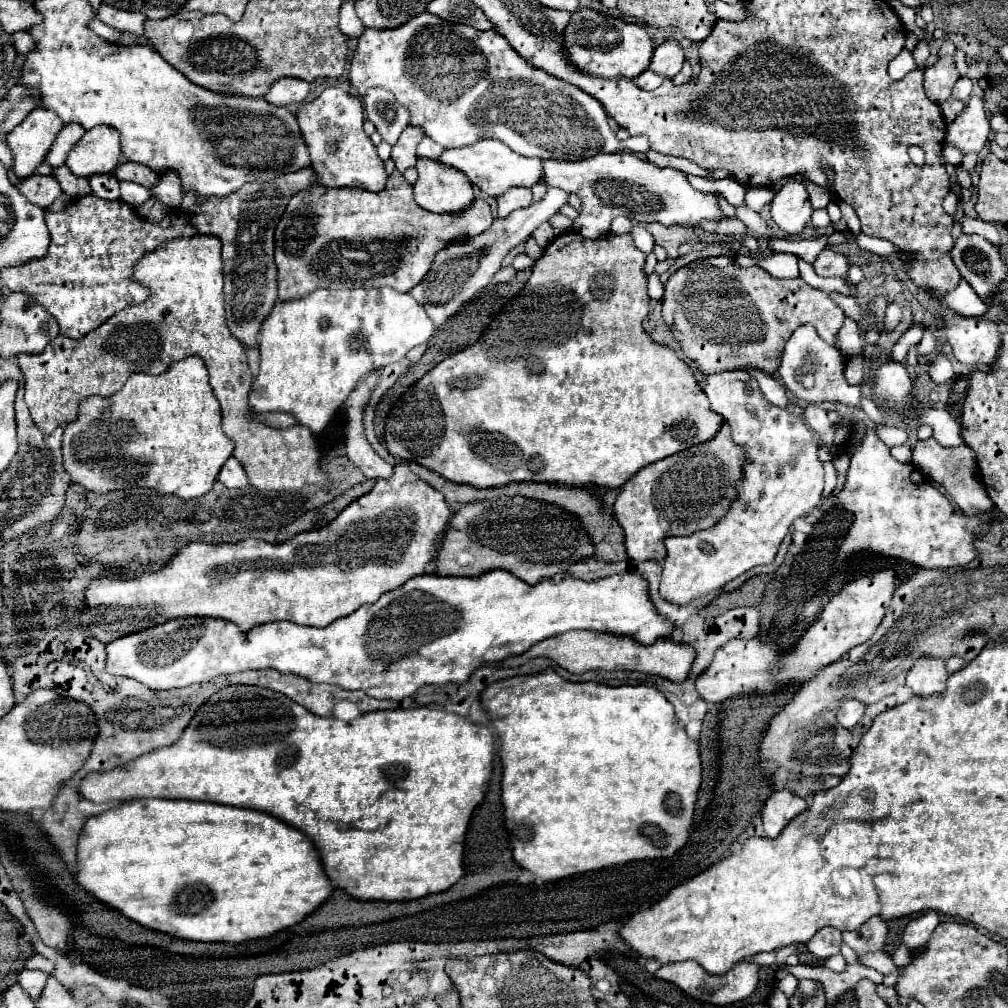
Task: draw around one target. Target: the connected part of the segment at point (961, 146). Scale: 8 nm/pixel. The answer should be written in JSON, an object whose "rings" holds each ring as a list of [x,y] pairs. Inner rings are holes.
{"rings":[[[972,96],[960,116],[947,125],[945,144],[956,146],[962,154],[982,152],[988,142],[990,122],[984,110],[984,100]]]}

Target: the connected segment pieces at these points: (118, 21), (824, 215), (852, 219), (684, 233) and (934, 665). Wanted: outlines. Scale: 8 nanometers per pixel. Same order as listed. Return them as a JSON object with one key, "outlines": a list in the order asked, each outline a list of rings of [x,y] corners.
{"outlines":[[[[102,4],[100,10],[98,10],[98,18],[100,18],[106,26],[112,26],[112,28],[116,28],[116,30],[128,32],[128,34],[138,36],[138,38],[144,36],[146,16],[142,16],[142,14],[134,14],[134,12],[126,12],[126,10],[116,10],[116,8],[112,8],[112,6]]],[[[814,209],[811,216],[811,225],[815,228],[821,228],[831,223],[826,209]]],[[[839,201],[838,206],[840,208],[842,217],[845,219],[849,230],[857,235],[861,233],[860,220],[855,212],[855,210],[846,202]]],[[[646,224],[646,230],[654,236],[654,242],[668,252],[668,260],[658,262],[655,272],[660,275],[667,271],[678,257],[678,246],[688,240],[692,228],[666,228],[662,224]]],[[[920,658],[906,676],[906,684],[916,696],[932,696],[946,692],[946,662],[936,658]]]]}

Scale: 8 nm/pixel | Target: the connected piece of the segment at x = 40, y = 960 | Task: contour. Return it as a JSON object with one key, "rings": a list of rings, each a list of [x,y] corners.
{"rings":[[[34,954],[32,958],[28,958],[28,962],[26,962],[26,968],[42,970],[42,972],[46,972],[46,974],[52,974],[52,972],[54,972],[54,964],[52,964],[48,958],[40,956],[40,954]]]}

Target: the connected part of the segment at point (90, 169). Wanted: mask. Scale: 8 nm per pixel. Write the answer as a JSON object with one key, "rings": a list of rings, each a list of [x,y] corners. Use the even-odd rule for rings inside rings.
{"rings":[[[98,126],[88,130],[68,152],[66,166],[76,176],[110,174],[118,166],[120,138],[114,128]]]}

